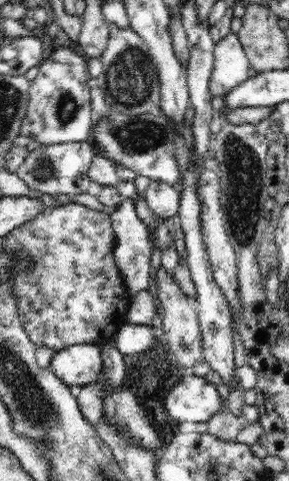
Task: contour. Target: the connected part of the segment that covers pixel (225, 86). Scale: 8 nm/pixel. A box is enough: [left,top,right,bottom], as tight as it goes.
[209,32,250,97]

